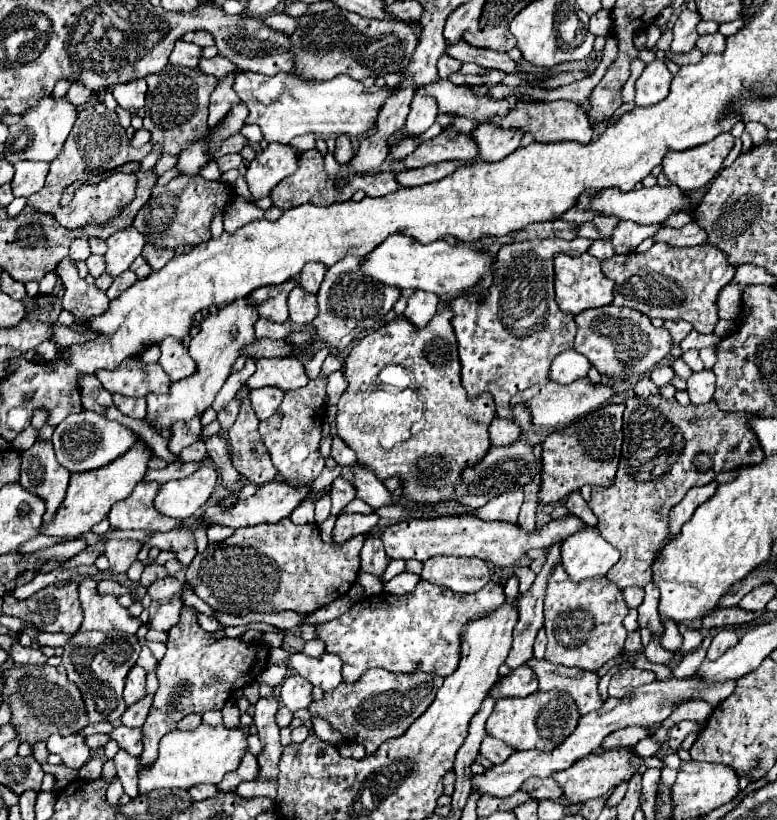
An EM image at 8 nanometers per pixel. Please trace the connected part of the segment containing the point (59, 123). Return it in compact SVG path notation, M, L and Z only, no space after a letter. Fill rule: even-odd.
M52 96L42 98L36 110L30 110L26 116L22 116L18 124L10 126L10 136L4 142L4 158L10 164L16 164L20 160L52 162L60 154L74 126L74 120L76 120L76 108L70 102L66 102L66 98L60 98L60 100L54 100Z

